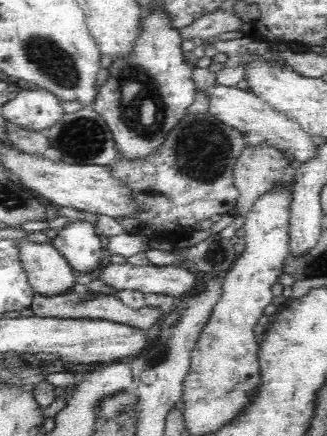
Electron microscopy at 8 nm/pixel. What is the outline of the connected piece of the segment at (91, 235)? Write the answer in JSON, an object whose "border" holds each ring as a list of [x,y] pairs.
{"border":[[[71,220],[58,230],[52,244],[63,254],[79,278],[99,269],[103,256],[102,237],[89,221]]]}

